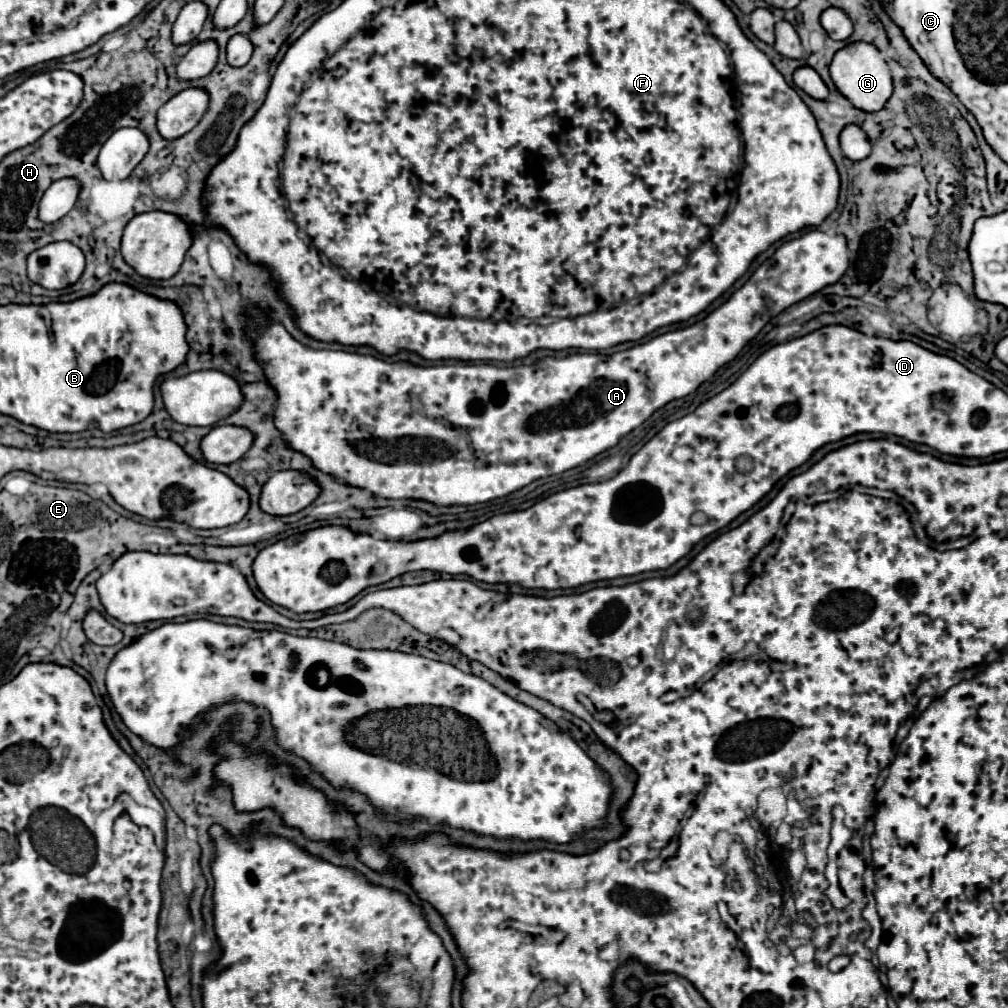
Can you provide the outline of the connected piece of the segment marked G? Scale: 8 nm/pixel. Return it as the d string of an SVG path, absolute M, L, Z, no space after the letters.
M849 43L839 49L831 61L831 79L839 93L847 97L861 111L879 111L893 93L893 79L887 61L881 57L879 49L871 43Z

